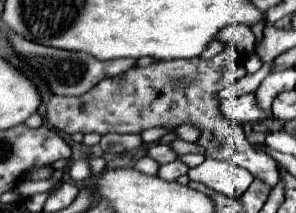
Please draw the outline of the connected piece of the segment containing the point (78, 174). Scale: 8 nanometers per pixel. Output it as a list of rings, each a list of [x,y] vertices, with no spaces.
[[[81,158],[81,160],[73,162],[71,168],[69,168],[69,174],[71,174],[73,180],[87,180],[87,178],[91,178],[93,172],[89,168],[89,160],[87,158]]]

